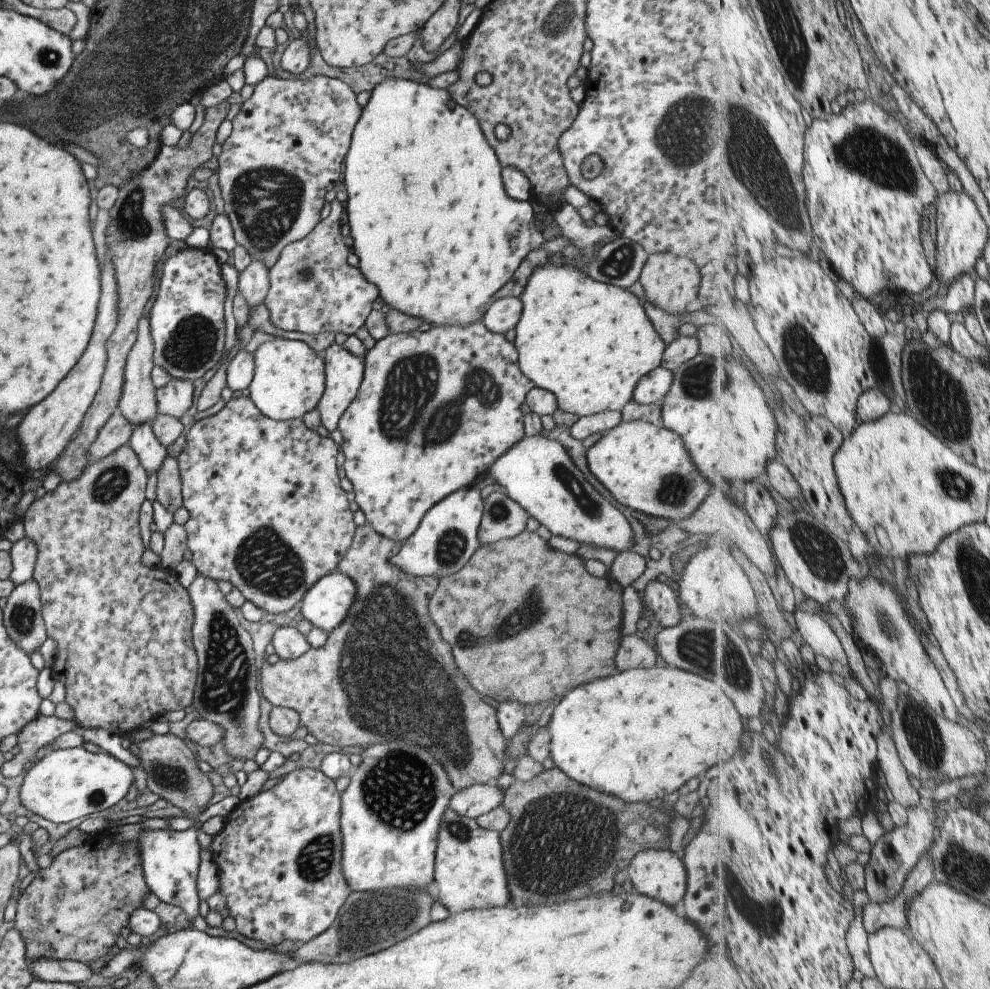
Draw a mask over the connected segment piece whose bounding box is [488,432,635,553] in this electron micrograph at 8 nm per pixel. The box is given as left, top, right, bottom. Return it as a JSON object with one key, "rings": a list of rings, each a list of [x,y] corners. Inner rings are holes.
{"rings":[[[546,432],[524,437],[489,468],[496,483],[528,514],[553,535],[596,548],[628,551],[635,544],[634,531],[620,510],[617,510],[587,480],[572,462],[566,449],[549,439]]]}

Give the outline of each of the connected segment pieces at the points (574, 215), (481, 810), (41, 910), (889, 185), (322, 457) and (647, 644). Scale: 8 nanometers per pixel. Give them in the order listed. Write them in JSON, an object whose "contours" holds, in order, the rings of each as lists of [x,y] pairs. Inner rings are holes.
{"contours":[[[[563,202],[560,207],[552,208],[552,217],[561,230],[561,236],[586,255],[594,251],[596,242],[603,238],[612,240],[617,235],[608,225],[586,226],[585,220],[570,203]]],[[[495,782],[473,784],[456,791],[449,806],[462,816],[477,819],[503,803],[504,791]]],[[[105,833],[90,837],[79,847],[74,847],[53,858],[51,866],[40,870],[28,879],[17,900],[15,927],[24,939],[28,963],[42,957],[80,961],[88,964],[106,958],[114,945],[120,929],[127,926],[128,917],[141,906],[141,900],[149,892],[141,860],[135,851],[137,841],[122,844]]],[[[868,100],[866,104],[858,102],[848,106],[844,114],[836,114],[834,122],[816,120],[807,132],[806,150],[805,180],[811,225],[816,233],[816,243],[836,266],[840,278],[872,302],[878,302],[884,290],[904,296],[928,290],[936,270],[923,243],[922,220],[926,209],[938,202],[939,194],[918,160],[914,140],[906,126],[874,100]]],[[[250,397],[231,398],[216,414],[196,421],[187,432],[187,443],[184,450],[177,456],[183,507],[189,512],[189,519],[183,524],[187,532],[187,549],[192,552],[191,562],[197,572],[214,579],[226,580],[236,587],[246,601],[270,614],[287,613],[294,605],[299,605],[304,595],[323,576],[338,571],[337,566],[344,558],[352,544],[356,526],[353,512],[350,511],[347,492],[340,487],[338,467],[341,463],[339,445],[331,436],[320,436],[309,429],[302,419],[275,421],[262,414]]],[[[639,633],[622,636],[615,656],[615,667],[618,672],[655,666],[658,660],[657,650],[650,639],[645,640],[641,637]]]]}

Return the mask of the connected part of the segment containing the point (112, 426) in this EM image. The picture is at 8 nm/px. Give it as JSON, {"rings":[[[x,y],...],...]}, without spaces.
{"rings":[[[116,407],[114,414],[101,426],[89,450],[89,462],[102,460],[120,446],[128,445],[133,431],[131,422]]]}

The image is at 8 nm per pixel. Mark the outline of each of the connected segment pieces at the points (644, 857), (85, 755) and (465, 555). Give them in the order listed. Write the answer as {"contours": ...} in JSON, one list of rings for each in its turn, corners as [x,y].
{"contours":[[[[670,849],[641,850],[627,870],[636,892],[678,908],[687,889],[687,870],[677,853]]],[[[84,747],[58,749],[46,753],[33,765],[16,788],[24,808],[53,823],[84,819],[122,800],[134,781],[127,764],[104,751],[92,753]]],[[[477,484],[464,487],[437,502],[423,516],[418,528],[403,542],[402,548],[392,557],[391,563],[402,573],[412,577],[452,576],[472,558],[480,548],[478,529],[483,515],[483,500]]]]}

